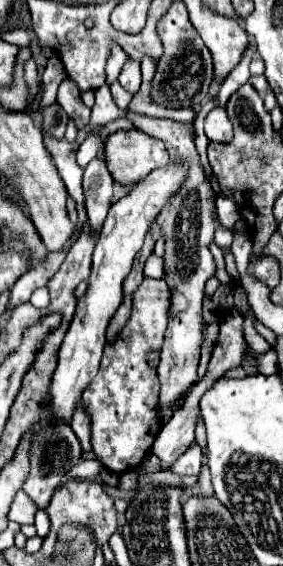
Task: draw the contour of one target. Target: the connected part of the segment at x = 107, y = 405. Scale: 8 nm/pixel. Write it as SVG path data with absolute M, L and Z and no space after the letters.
M144 278L140 288L134 294L134 308L132 316L126 322L122 334L112 342L106 344L104 356L100 362L100 372L92 380L92 384L86 388L82 402L86 410L90 412L90 442L92 450L96 452L98 460L112 472L122 474L128 470L134 470L140 466L140 462L146 458L148 450L152 448L160 428L162 420L158 416L158 382L156 382L156 372L146 364L146 354L150 350L160 350L164 342L164 330L168 322L168 308L170 308L170 290L166 280L152 280Z

